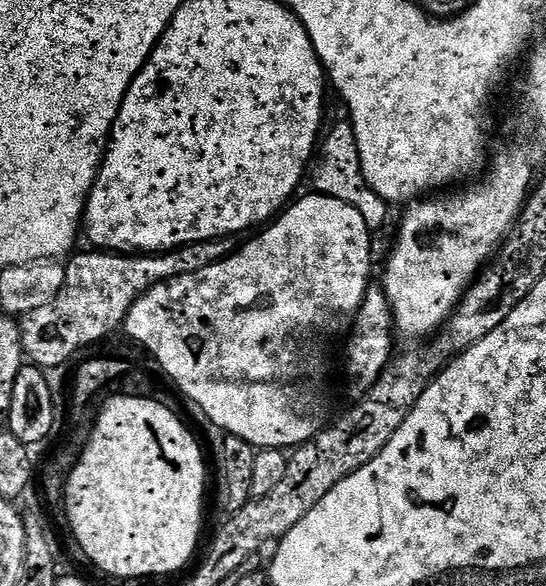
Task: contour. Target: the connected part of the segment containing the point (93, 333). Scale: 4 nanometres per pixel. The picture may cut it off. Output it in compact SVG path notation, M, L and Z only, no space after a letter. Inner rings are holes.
M225 238L194 242L184 248L159 254L87 251L81 256L73 255L67 261L66 282L58 298L54 298L54 302L46 306L38 306L38 310L30 310L30 314L19 321L24 355L35 367L51 370L66 363L75 352L106 339L115 328L119 329L123 325L132 307L155 284L164 284L176 276L185 276L191 272L206 270L206 266L214 266L232 255L234 244L231 239Z

